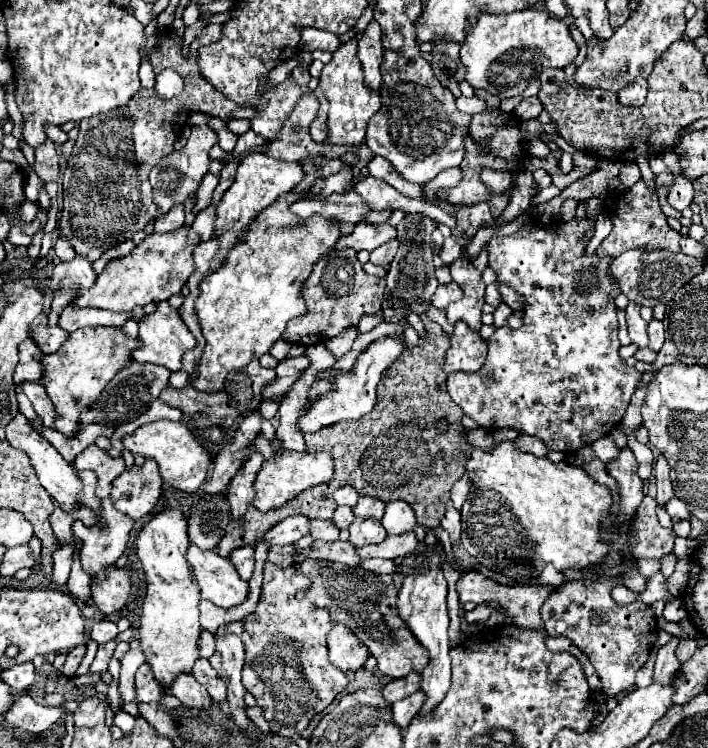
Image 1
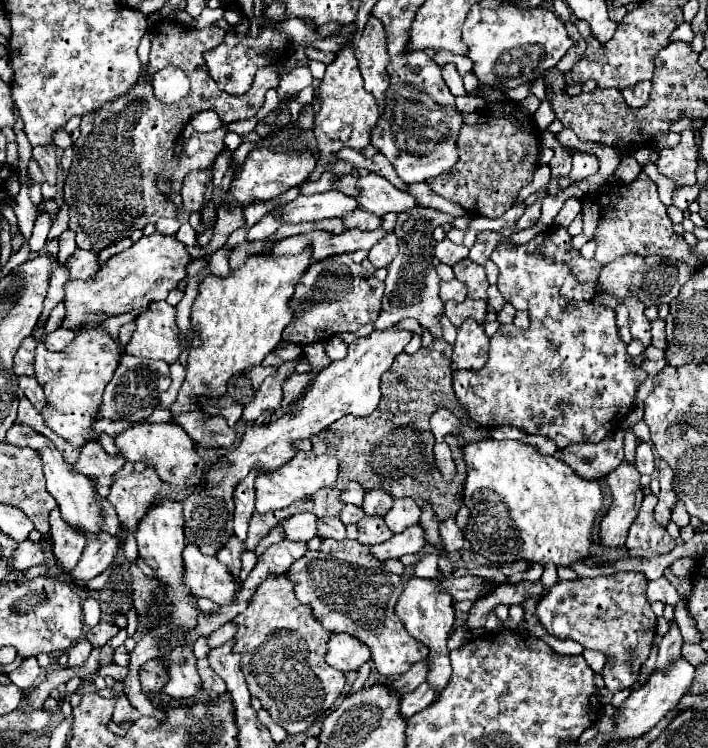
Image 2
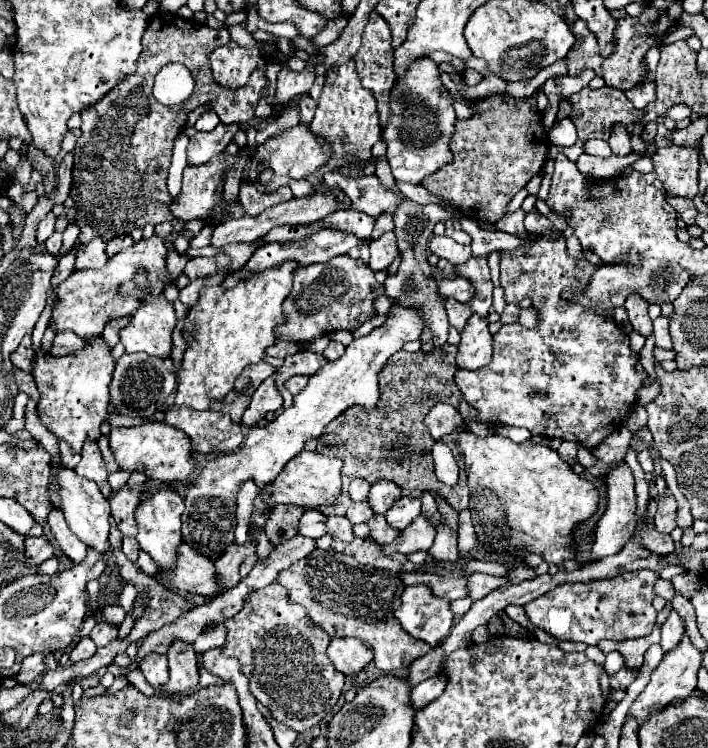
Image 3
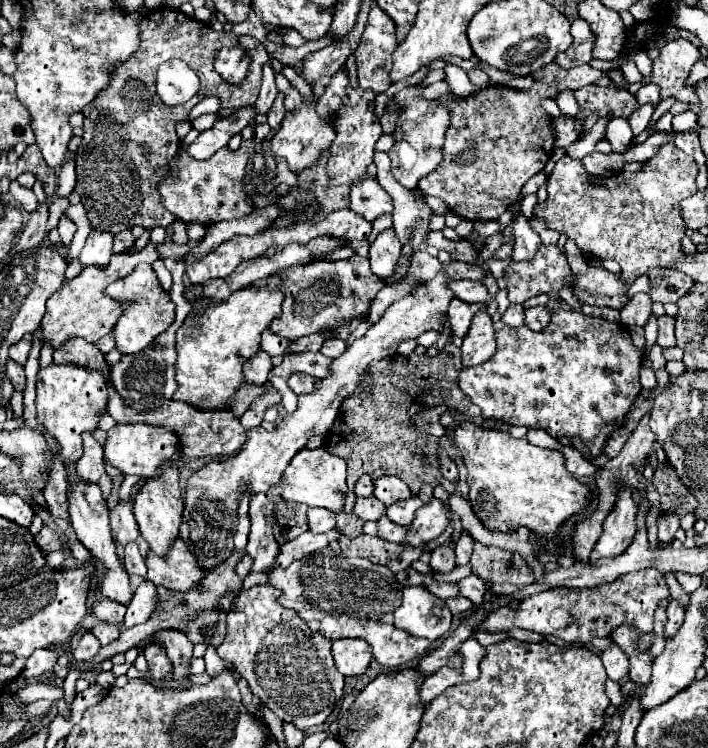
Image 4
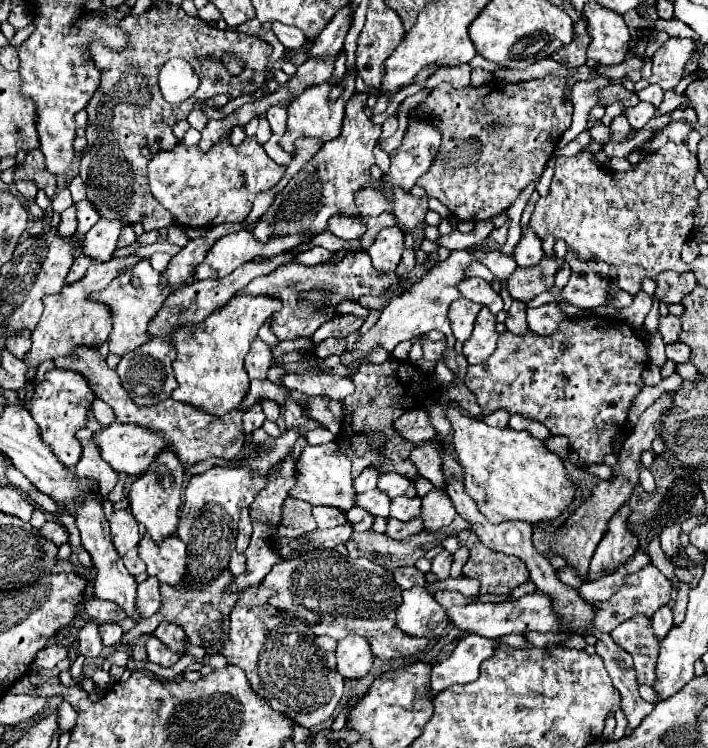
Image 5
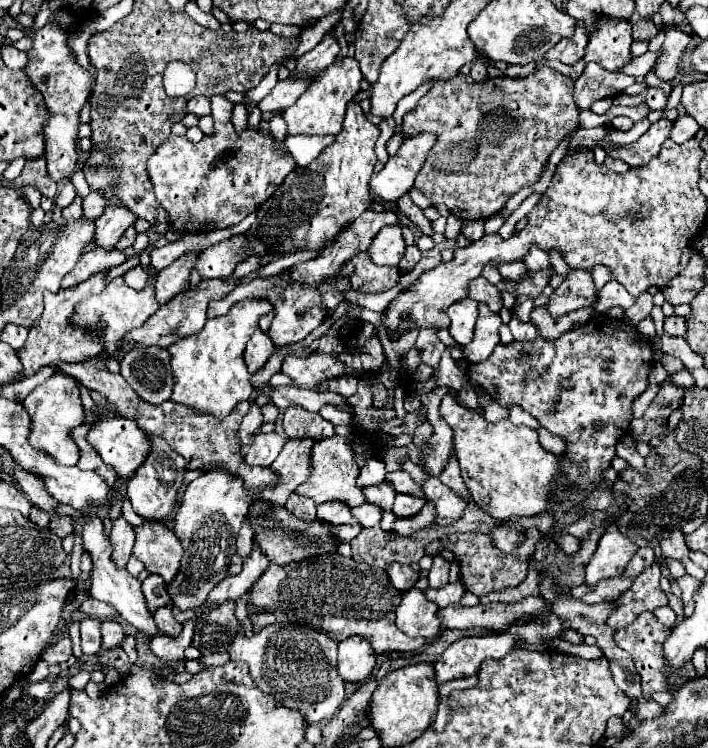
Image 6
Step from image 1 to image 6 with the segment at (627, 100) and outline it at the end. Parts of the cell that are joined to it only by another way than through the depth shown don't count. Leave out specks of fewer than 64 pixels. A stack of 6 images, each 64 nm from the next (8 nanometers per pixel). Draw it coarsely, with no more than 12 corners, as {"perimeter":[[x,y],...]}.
{"perimeter":[[662,88],[646,90],[646,104],[652,110],[666,108]]}

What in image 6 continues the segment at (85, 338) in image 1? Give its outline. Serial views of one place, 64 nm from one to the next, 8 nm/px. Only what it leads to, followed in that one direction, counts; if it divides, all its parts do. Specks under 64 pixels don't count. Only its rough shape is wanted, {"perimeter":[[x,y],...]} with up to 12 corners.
{"perimeter":[[58,370],[22,404],[32,446],[76,466],[84,424],[76,378]]}

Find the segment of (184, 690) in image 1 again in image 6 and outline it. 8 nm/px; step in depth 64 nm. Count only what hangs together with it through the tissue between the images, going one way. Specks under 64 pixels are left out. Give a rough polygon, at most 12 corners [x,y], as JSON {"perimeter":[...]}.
{"perimeter":[[168,606],[156,610],[154,620],[160,634],[180,634],[182,624],[174,620]]}

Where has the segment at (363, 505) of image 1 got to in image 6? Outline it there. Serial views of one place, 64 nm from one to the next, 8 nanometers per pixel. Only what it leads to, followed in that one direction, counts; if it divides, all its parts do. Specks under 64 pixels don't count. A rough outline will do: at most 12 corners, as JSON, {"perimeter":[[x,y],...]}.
{"perimeter":[[388,472],[386,484],[392,484],[398,494],[424,496],[408,472]]}

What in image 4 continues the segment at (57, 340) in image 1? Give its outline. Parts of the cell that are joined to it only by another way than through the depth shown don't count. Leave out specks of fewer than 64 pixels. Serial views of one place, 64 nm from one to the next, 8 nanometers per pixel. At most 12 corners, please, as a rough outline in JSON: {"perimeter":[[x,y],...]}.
{"perimeter":[[64,340],[54,362],[90,366],[110,378],[104,354],[86,340]]}

